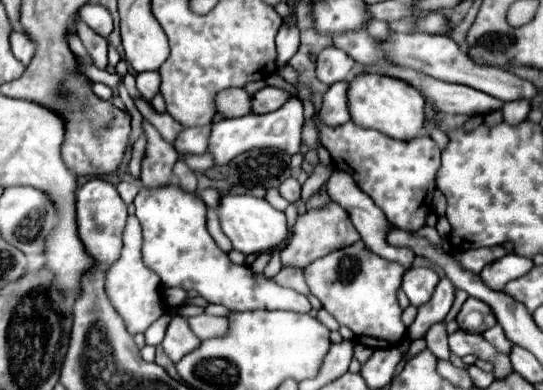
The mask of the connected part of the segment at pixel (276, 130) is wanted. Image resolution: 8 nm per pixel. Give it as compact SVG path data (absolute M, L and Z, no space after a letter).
M288 98L282 108L270 114L262 114L262 116L246 114L240 118L226 118L214 122L208 140L208 152L212 154L216 166L228 164L232 158L236 158L242 152L248 152L250 148L282 148L290 154L296 154L300 152L300 132L304 124L302 118L304 118L302 102L298 98Z

